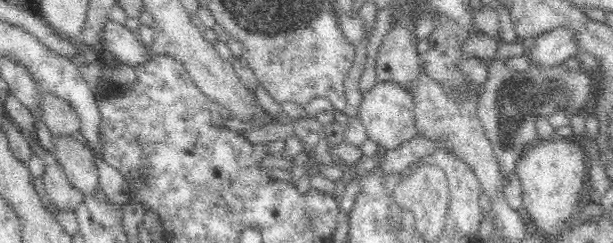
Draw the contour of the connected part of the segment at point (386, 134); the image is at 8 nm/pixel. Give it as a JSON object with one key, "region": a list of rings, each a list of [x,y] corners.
{"region":[[[378,82],[362,94],[362,102],[358,109],[358,117],[367,131],[367,138],[386,150],[396,148],[416,136],[414,123],[414,102],[405,86],[398,82]]]}

